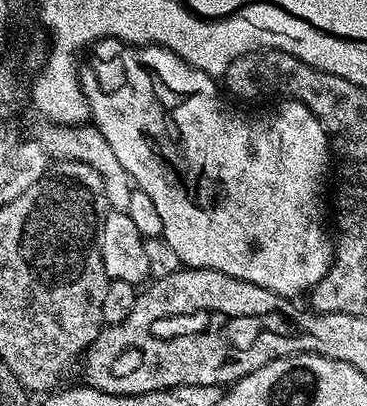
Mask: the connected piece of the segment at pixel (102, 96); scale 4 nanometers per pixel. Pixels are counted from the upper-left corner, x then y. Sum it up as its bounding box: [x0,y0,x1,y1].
[78,39,334,297]

